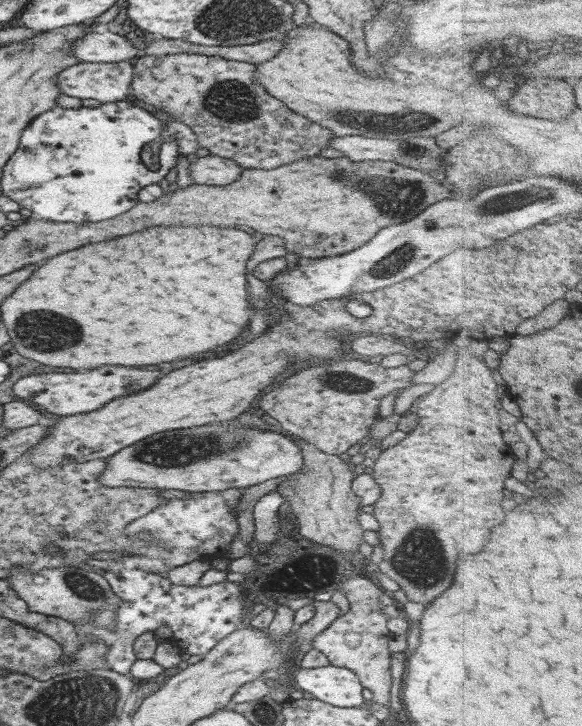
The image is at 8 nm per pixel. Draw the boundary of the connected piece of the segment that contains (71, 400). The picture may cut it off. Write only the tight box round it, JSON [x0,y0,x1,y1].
[11,366,163,416]

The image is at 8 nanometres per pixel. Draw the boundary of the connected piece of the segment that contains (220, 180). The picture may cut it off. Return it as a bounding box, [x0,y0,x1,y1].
[188,154,243,186]

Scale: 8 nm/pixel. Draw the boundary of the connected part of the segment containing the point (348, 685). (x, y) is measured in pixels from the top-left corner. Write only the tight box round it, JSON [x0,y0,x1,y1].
[295,666,361,708]

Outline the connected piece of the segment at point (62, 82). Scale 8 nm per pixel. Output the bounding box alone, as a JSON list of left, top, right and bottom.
[55,61,133,103]

